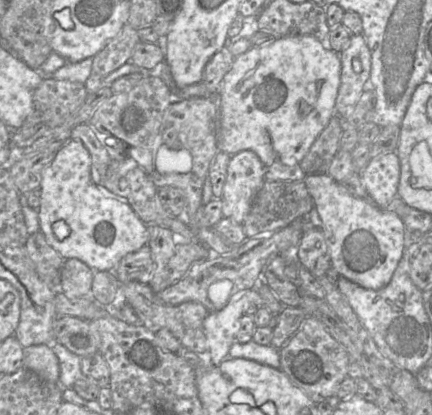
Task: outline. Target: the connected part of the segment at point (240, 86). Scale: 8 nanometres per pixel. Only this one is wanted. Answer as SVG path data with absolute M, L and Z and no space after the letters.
M309 35L281 36L269 45L252 46L235 57L230 70L223 78L218 95L218 150L229 155L251 150L265 167L275 162L290 166L299 165L335 114L340 71L339 54L326 50L320 40Z

